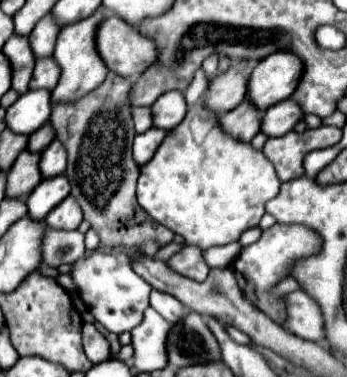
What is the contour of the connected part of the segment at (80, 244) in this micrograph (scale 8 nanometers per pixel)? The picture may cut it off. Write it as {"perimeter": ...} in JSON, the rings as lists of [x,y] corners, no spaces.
{"perimeter":[[[48,230],[44,236],[42,258],[44,264],[56,268],[60,264],[74,264],[86,254],[84,234],[78,230]]]}

